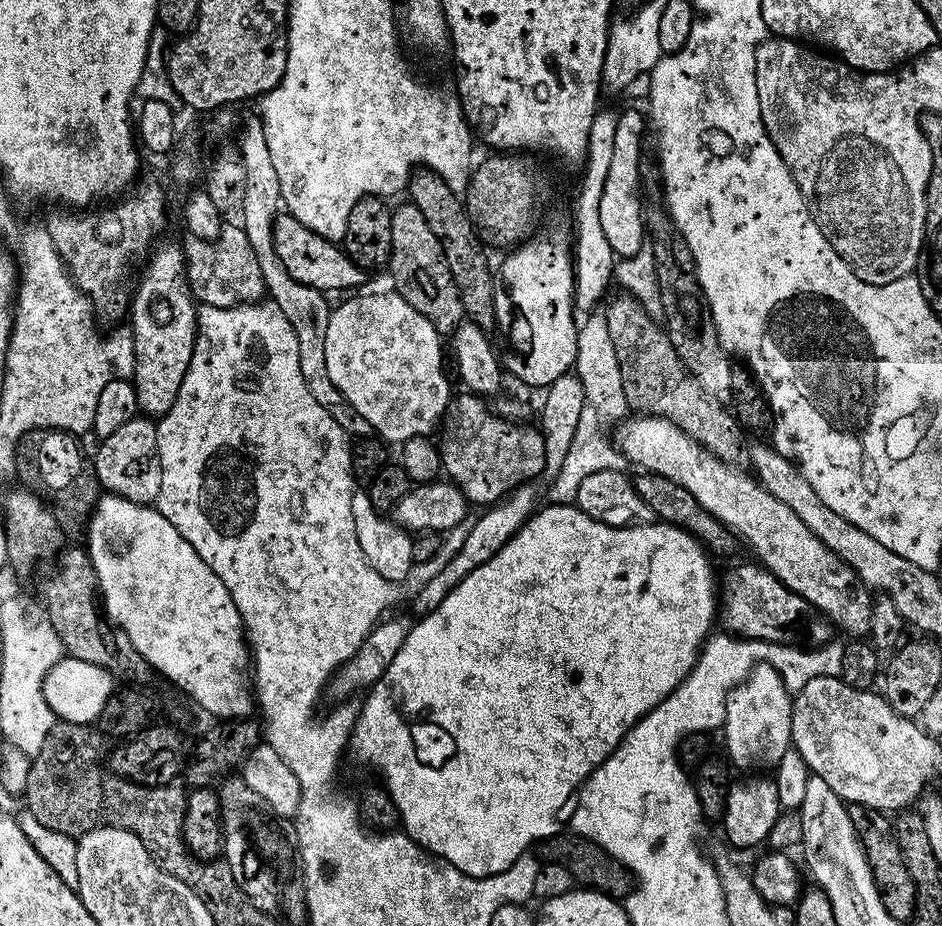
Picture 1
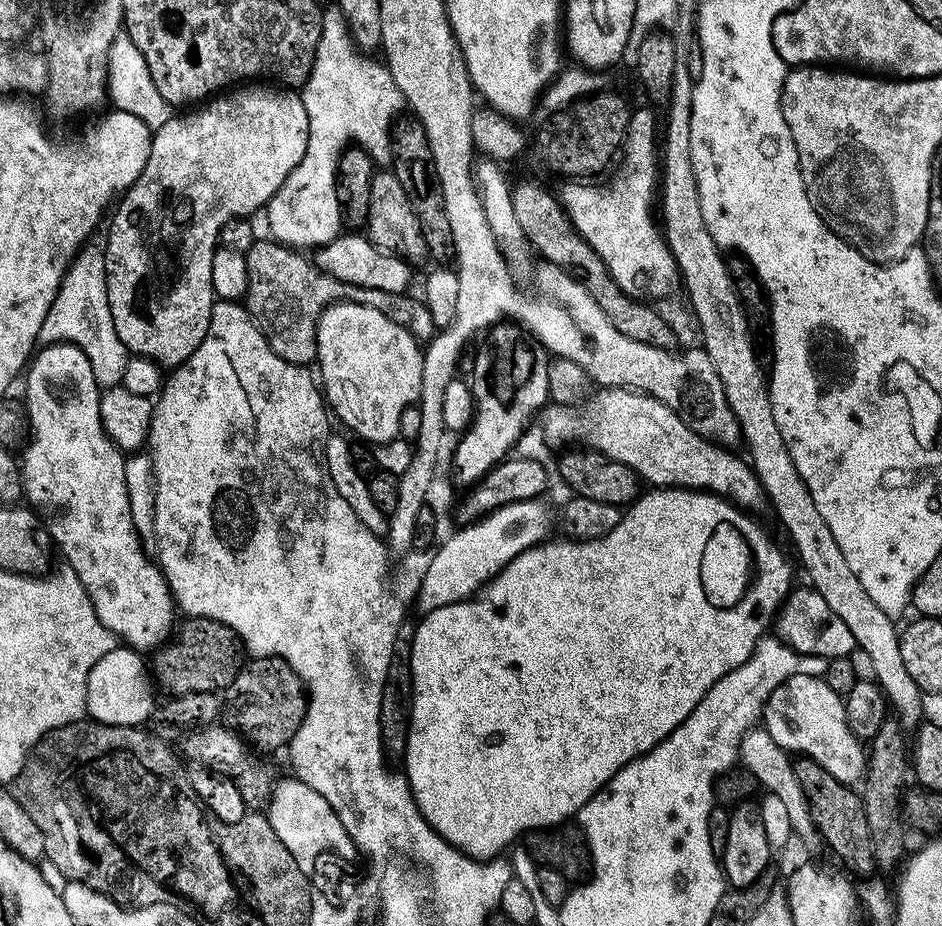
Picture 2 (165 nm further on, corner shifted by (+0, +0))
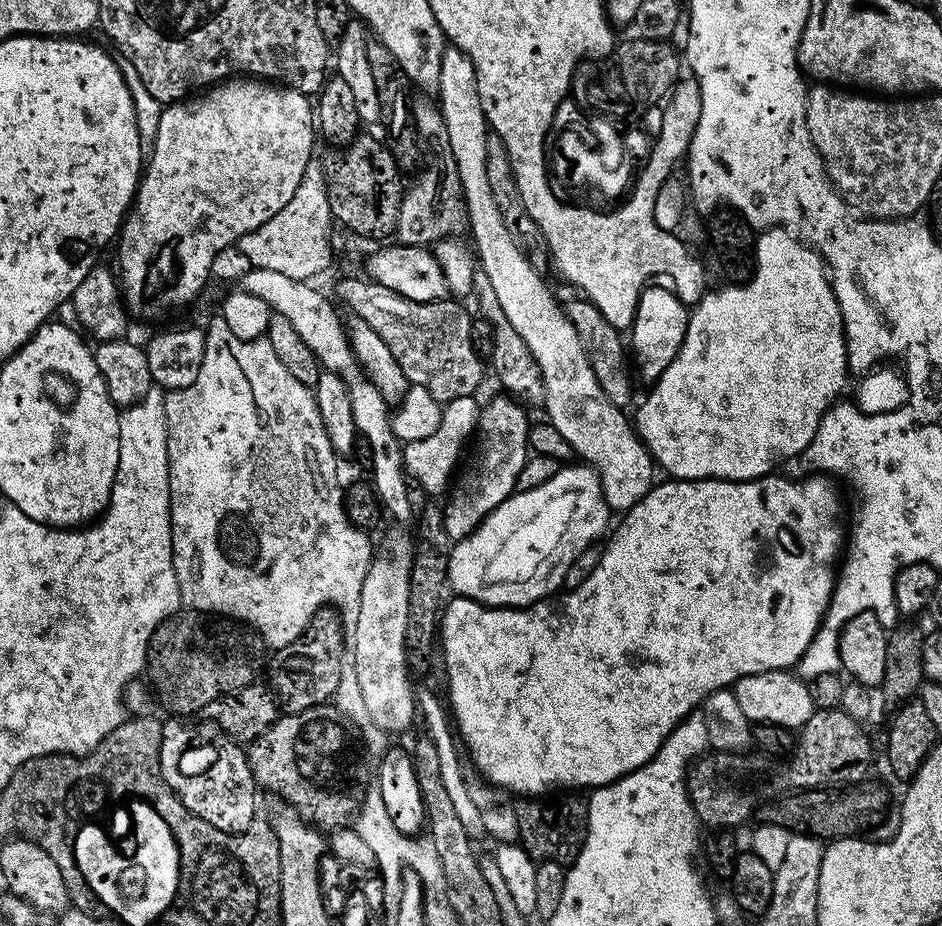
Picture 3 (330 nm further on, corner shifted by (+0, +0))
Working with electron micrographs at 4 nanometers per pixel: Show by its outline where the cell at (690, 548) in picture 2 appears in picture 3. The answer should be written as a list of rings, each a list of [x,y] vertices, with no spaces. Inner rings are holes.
[[[769,474],[759,476],[757,480],[677,480],[675,478],[665,479],[652,485],[652,489],[628,512],[619,517],[620,525],[611,533],[612,541],[608,545],[603,545],[601,560],[590,571],[590,576],[577,589],[565,591],[559,598],[551,602],[541,602],[533,604],[525,609],[522,608],[490,608],[486,604],[480,604],[477,600],[467,600],[465,596],[456,596],[443,605],[442,615],[439,617],[438,629],[438,648],[444,651],[444,672],[448,675],[448,700],[450,705],[450,716],[454,721],[455,731],[459,739],[468,747],[468,752],[472,755],[475,771],[480,773],[491,784],[511,790],[524,798],[540,798],[545,794],[552,794],[555,788],[568,788],[564,790],[580,790],[576,788],[588,788],[595,790],[602,788],[606,784],[613,784],[615,780],[622,779],[626,774],[638,770],[643,764],[649,764],[654,758],[654,754],[666,742],[666,738],[681,724],[688,716],[693,715],[703,705],[704,699],[712,692],[722,692],[731,689],[736,681],[746,678],[750,674],[762,674],[763,672],[778,672],[781,670],[795,669],[797,662],[806,654],[814,634],[820,629],[820,624],[824,620],[824,615],[828,612],[828,604],[832,600],[832,589],[834,587],[834,565],[842,552],[842,545],[846,540],[846,532],[840,529],[840,515],[844,512],[844,504],[840,501],[840,492],[836,489],[837,481],[824,474],[812,474],[809,480],[787,480],[781,474]]]

